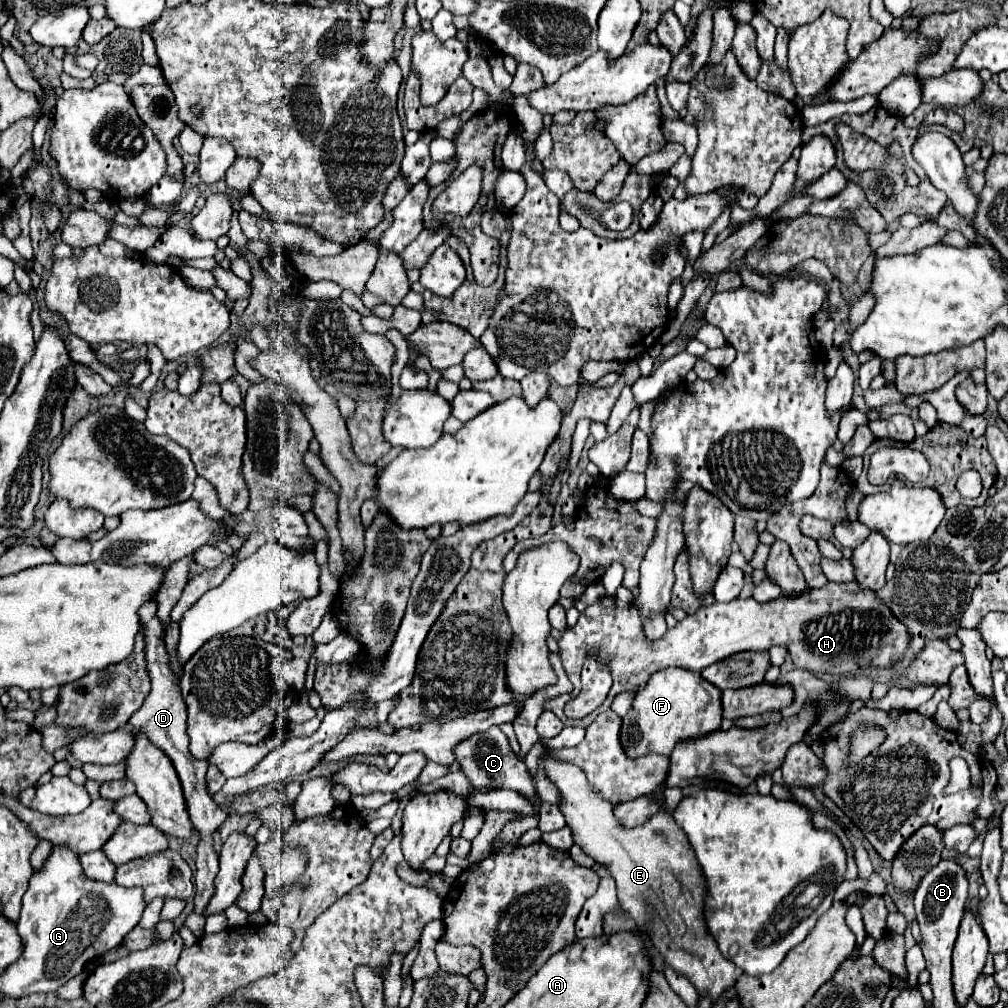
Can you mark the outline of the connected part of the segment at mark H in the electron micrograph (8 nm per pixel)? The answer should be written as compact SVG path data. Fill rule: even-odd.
M854 581L852 583L828 583L822 589L804 591L798 597L796 595L780 595L778 599L772 599L770 603L758 603L756 599L734 599L730 603L702 607L694 615L688 615L686 619L682 619L674 629L668 629L668 633L660 641L654 641L654 643L646 641L642 625L640 625L638 609L634 605L626 605L626 603L618 601L616 597L602 597L596 603L592 603L586 611L582 611L578 623L572 629L566 629L562 633L562 637L558 639L558 655L562 659L562 665L564 665L570 681L574 683L574 689L572 689L572 693L564 693L564 695L546 699L544 709L556 713L564 725L576 723L564 715L564 705L566 705L566 701L570 701L572 697L578 695L578 689L580 689L580 667L578 665L584 665L588 653L596 653L598 661L608 659L608 669L614 679L614 685L612 685L612 691L608 693L606 701L598 709L594 709L590 715L586 715L584 719L578 721L582 727L588 727L598 713L610 709L610 703L618 693L642 689L646 685L648 677L654 671L660 671L662 667L674 665L674 667L686 667L690 671L702 671L704 667L708 667L720 659L726 659L734 653L768 651L772 645L784 645L798 669L806 669L810 673L850 675L850 673L874 669L874 667L876 669L892 669L892 665L898 663L902 659L904 651L908 651L908 647L910 647L910 631L906 631L906 625L900 619L894 619L894 613L890 611L890 607L886 607L886 603L880 601L878 593L862 591L862 587L858 587L858 583L854 583Z

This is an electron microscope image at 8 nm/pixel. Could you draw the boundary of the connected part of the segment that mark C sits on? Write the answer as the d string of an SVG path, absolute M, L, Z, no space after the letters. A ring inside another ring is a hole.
M490 727L484 733L472 735L470 739L458 743L458 747L454 749L456 759L462 765L462 773L468 777L470 785L480 791L482 787L494 787L494 789L512 789L518 791L524 799L528 799L532 805L540 805L540 799L536 795L534 789L534 781L530 777L530 771L526 767L526 763L512 751L508 737L498 729L498 727Z

